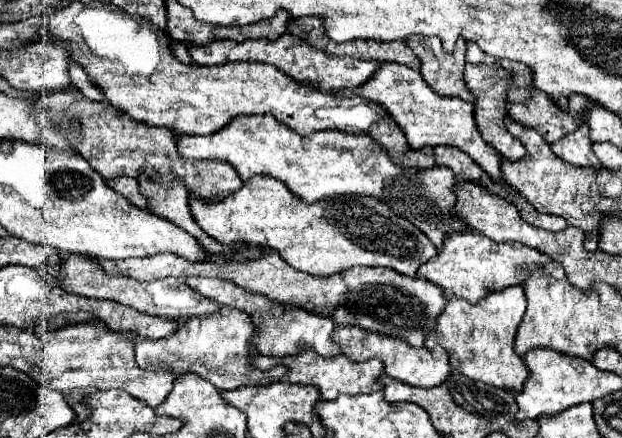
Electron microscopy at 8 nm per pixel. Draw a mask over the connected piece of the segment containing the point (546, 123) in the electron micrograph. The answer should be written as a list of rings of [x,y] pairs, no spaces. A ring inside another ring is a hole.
[[[531,91],[529,103],[509,103],[509,115],[525,127],[535,129],[547,143],[555,143],[557,139],[577,131],[585,123],[585,115],[589,109],[589,97],[573,95],[569,101],[569,111],[563,111],[555,101],[541,91]]]

